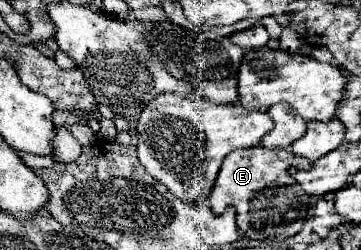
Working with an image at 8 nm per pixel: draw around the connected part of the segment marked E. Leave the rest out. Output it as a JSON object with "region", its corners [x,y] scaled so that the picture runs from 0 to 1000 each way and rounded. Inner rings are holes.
{"region":[[[712,584],[706,600],[640,608],[618,648],[596,752],[584,768],[584,792],[579,792],[584,840],[596,856],[612,856],[629,824],[640,824],[657,800],[695,800],[717,760],[734,760],[756,728],[795,704],[801,672],[823,664],[823,648],[812,648],[812,640],[823,640],[823,624],[812,624],[801,600],[751,600],[751,592],[729,592],[729,584]],[[717,632],[729,632],[729,640],[717,648]]]}

